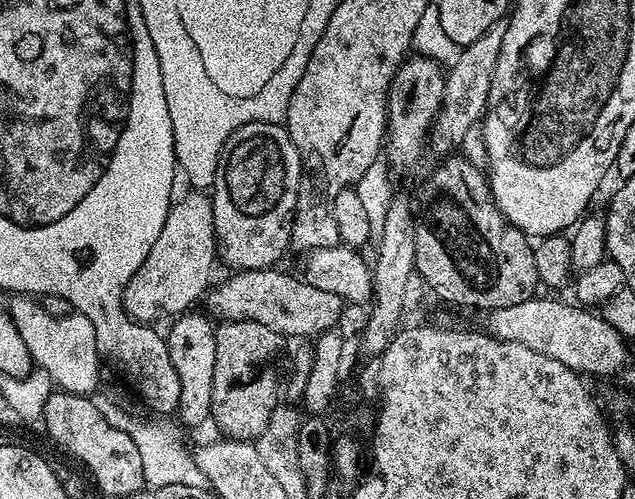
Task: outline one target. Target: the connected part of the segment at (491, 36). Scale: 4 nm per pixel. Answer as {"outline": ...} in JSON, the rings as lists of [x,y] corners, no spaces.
{"outline":[[[507,17],[494,20],[494,24],[490,24],[490,28],[486,28],[486,32],[474,40],[474,44],[463,47],[458,64],[447,67],[442,104],[430,131],[431,149],[433,146],[440,156],[455,151],[452,149],[471,132],[472,125],[475,122],[477,125],[483,119],[494,94],[494,68],[502,52],[507,27]]]}

